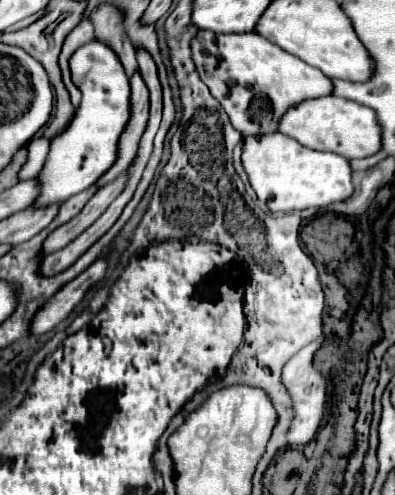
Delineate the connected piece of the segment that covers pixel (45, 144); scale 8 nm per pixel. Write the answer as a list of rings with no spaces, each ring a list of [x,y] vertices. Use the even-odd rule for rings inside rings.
[[[35,137],[31,143],[29,143],[29,159],[27,163],[23,165],[21,173],[19,173],[19,179],[29,179],[29,177],[35,177],[39,175],[39,171],[43,169],[45,165],[45,157],[49,155],[49,139],[45,137]]]

